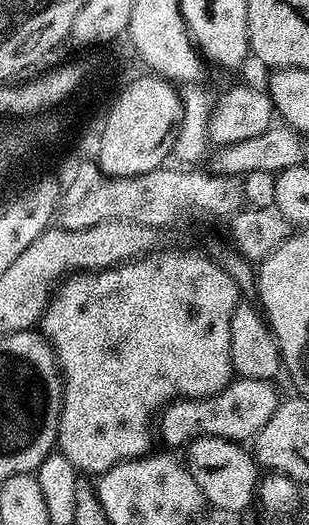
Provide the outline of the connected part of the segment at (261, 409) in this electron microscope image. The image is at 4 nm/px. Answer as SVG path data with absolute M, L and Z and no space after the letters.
M234 378L223 390L213 396L174 400L161 409L155 420L155 432L169 450L184 449L195 438L223 438L238 442L252 441L267 426L271 414L275 414L279 395L267 380L243 380Z

